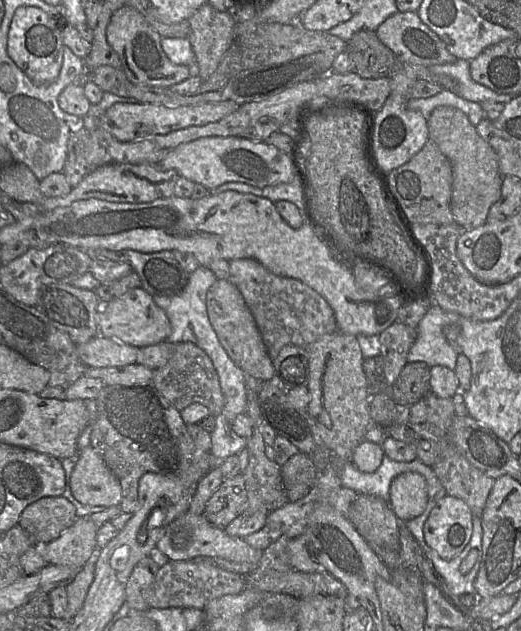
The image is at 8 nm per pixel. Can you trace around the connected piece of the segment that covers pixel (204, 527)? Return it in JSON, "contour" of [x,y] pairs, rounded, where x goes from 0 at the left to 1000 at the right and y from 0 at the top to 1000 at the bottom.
{"contour":[[[357,811],[321,835],[299,867],[328,891],[370,889],[382,883],[418,883],[443,891],[497,894],[505,873],[480,867],[468,854],[436,848],[432,838],[399,827],[392,816]]]}

